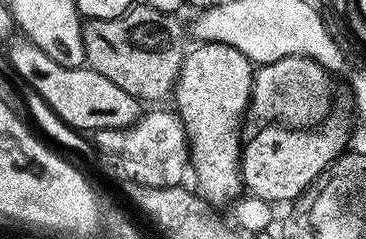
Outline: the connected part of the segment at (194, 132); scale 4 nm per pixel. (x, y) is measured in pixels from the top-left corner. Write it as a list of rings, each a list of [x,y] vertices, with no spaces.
[[[199,43],[185,53],[182,61],[182,71],[178,74],[178,83],[174,85],[172,93],[173,107],[183,120],[186,139],[189,141],[189,160],[193,179],[198,179],[197,191],[211,205],[226,204],[237,201],[243,191],[242,173],[240,171],[240,157],[243,145],[238,144],[238,127],[242,124],[242,115],[250,108],[250,98],[254,86],[255,65],[240,50],[227,44]]]

